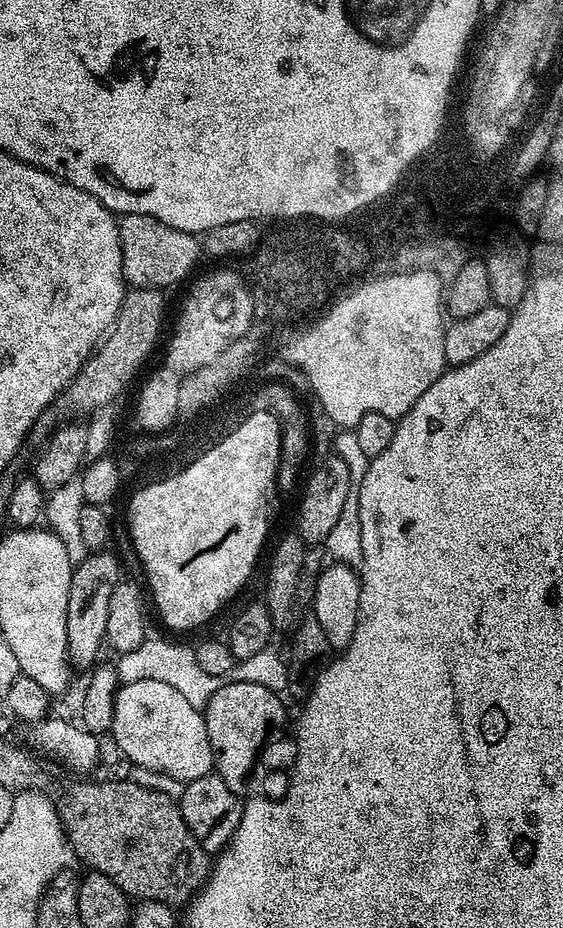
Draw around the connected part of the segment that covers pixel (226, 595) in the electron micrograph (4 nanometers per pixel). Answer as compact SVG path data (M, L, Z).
M263 414L251 417L231 440L209 452L196 467L175 480L148 482L128 504L132 544L144 563L156 608L172 628L196 628L206 623L247 582L268 536L268 503L272 492L277 491L276 471L280 465L280 427Z

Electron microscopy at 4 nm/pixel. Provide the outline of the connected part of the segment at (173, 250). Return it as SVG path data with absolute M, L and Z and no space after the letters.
M124 214L119 217L118 223L120 226L122 270L124 271L124 279L129 285L137 288L168 290L168 287L178 283L195 266L196 259L202 256L201 241L193 233L166 226L158 218L150 218L146 214Z

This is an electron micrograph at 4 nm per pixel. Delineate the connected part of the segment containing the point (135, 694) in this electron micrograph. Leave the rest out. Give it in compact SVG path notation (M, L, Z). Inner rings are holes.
M140 679L123 683L116 692L110 735L118 744L121 755L129 763L163 775L169 781L172 779L178 781L178 784L185 784L194 781L195 778L207 776L213 771L213 754L201 711L189 704L176 688L172 688L166 682Z

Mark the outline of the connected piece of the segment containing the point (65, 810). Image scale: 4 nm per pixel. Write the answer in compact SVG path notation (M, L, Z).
M84 778L81 784L72 784L69 788L64 788L60 792L60 797L55 797L56 813L60 815L60 825L64 828L64 837L68 839L68 846L73 857L76 856L85 864L85 869L101 872L106 874L106 878L110 878L110 882L114 882L126 894L131 894L136 898L151 898L162 902L169 906L176 906L183 892L192 894L197 891L198 885L202 880L202 872L200 876L200 867L203 866L205 857L200 851L200 844L194 838L194 834L190 834L190 830L186 826L186 822L180 813L179 803L175 799L172 800L159 787L148 787L143 782L121 778L121 780L88 780L92 778Z

